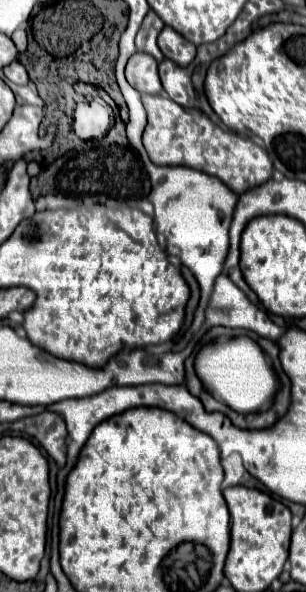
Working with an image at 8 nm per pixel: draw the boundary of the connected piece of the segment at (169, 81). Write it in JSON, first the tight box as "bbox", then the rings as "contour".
{"bbox":[158,59,196,107],"contour":[[[164,59],[158,65],[158,73],[160,73],[160,81],[164,91],[168,93],[168,97],[176,103],[180,103],[182,107],[194,107],[196,105],[196,95],[194,95],[194,87],[192,87],[192,71],[194,67],[180,67],[170,59]]]}

